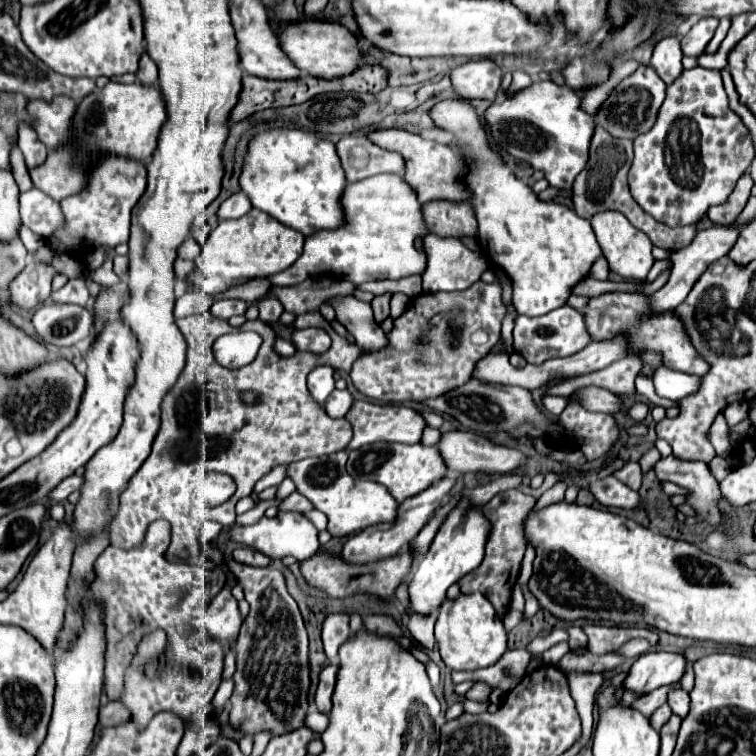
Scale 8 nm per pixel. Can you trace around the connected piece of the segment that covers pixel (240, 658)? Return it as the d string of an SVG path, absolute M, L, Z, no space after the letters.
M226 559L230 571L244 587L250 613L236 641L234 693L230 697L230 725L244 735L270 731L274 737L296 731L308 715L308 635L296 601L286 591L284 575L272 567L250 567Z

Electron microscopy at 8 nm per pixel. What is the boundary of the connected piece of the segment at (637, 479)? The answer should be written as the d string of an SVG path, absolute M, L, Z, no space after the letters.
M628 461L619 470L613 473L615 477L620 477L620 481L631 489L638 491L642 485L642 471L638 462Z

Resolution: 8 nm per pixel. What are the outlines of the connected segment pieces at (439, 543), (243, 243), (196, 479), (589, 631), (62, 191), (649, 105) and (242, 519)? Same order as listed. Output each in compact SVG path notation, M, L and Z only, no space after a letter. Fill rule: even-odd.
M462 499L458 507L448 515L448 519L442 523L440 531L436 533L428 553L424 559L416 565L412 581L408 583L408 609L406 613L418 613L422 617L428 617L434 609L438 609L444 599L450 585L454 585L458 579L474 571L484 557L484 543L490 533L490 523L484 519L482 511L468 511L472 503L468 499Z
M248 211L240 219L220 221L218 227L210 233L210 239L202 247L202 253L196 257L196 269L190 273L188 281L196 285L204 295L218 295L234 287L232 283L240 277L270 277L288 269L302 255L304 237L292 227L284 227L280 221L272 219L262 211Z
M319 311L304 313L297 316L295 321L300 321L300 329L324 328L332 337L330 349L320 355L306 353L280 357L272 351L272 327L256 319L246 321L248 331L256 331L258 335L262 335L262 345L256 359L240 369L226 369L214 359L212 345L220 335L232 333L234 327L230 327L228 321L218 319L210 313L176 319L178 329L188 343L186 367L182 369L182 377L178 377L172 391L168 391L168 395L164 397L162 425L152 443L150 457L144 461L144 467L130 479L128 489L120 495L118 515L110 525L110 543L114 547L126 551L138 547L144 541L146 527L162 517L172 525L170 547L174 547L174 551L168 551L168 557L188 559L194 555L196 547L196 541L190 541L190 531L200 529L200 523L206 519L232 523L236 517L236 501L250 495L254 483L270 473L270 469L306 457L330 455L342 451L350 443L350 423L346 419L332 419L326 415L326 411L312 399L310 391L306 389L306 375L316 365L352 367L362 351L340 337ZM246 387L258 389L262 393L262 405L258 405L258 409L246 409L238 401L240 389ZM210 471L226 473L234 479L236 493L230 497L232 503L204 503L198 489L204 476Z
M586 625L584 633L588 635L588 651L596 655L604 655L610 651L616 651L626 641L634 637L646 637L654 639L654 645L658 643L658 631L654 629L638 629L638 627L604 627L604 625Z
M108 83L100 91L92 91L86 95L72 117L72 139L48 153L44 165L30 171L34 185L60 201L68 195L78 195L88 185L88 171L96 165L96 151L108 151L108 155L128 155L128 159L136 159L140 163L148 163L158 141L160 127L166 121L166 109L162 103L162 95L156 87L146 87L140 83L122 85Z
M640 65L630 77L622 79L612 89L612 95L608 95L608 99L600 105L600 111L596 113L596 123L612 137L636 139L636 135L642 135L652 129L664 99L666 99L666 85L662 83L662 79L656 75L652 67Z
M272 499L272 501L260 501L260 503L256 503L256 507L254 509L250 509L248 513L244 513L244 515L238 515L238 523L248 523L248 525L252 525L252 523L256 523L262 515L264 515L264 511L266 511L266 507L270 507L270 505L274 505L274 507L278 507L280 505L280 501L276 501L276 499Z

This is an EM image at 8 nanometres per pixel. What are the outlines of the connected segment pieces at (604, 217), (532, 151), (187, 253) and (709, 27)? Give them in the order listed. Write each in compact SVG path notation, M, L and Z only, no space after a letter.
M606 211L606 213L598 213L590 219L592 229L596 233L596 239L602 247L602 255L606 257L610 271L624 277L624 279L634 279L634 281L644 281L648 271L654 265L654 257L652 257L652 243L650 239L640 233L634 225L630 225L628 219L624 219L622 213L616 211Z
M540 81L502 103L494 103L484 119L490 127L494 145L534 169L540 169L552 187L570 191L576 175L588 163L592 131L596 127L594 117L588 115L580 103L582 97L570 87L556 85L554 81Z
M188 237L186 243L178 249L178 257L180 259L194 259L196 253L200 253L200 245L192 237Z
M700 19L684 37L682 37L682 53L690 57L698 57L704 53L708 41L712 39L718 27L718 19Z

